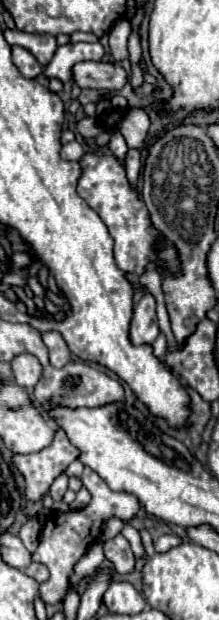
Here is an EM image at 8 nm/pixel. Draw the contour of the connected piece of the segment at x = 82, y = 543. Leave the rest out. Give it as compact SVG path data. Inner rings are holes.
M84 466L82 482L92 492L92 502L86 508L82 508L82 510L68 510L68 512L58 512L58 514L48 516L46 522L44 522L42 534L40 534L40 546L32 554L32 560L46 564L48 570L50 570L48 582L40 584L40 600L44 604L62 602L62 598L64 598L64 594L68 590L68 576L72 572L72 566L86 554L88 546L92 546L98 540L100 528L102 528L102 524L106 520L110 520L112 516L116 516L122 522L128 522L140 510L140 502L136 500L136 496L126 494L126 492L114 492L114 490L110 490L108 484L96 472L92 472L92 468L88 468L88 466ZM52 550L58 556L52 556Z

